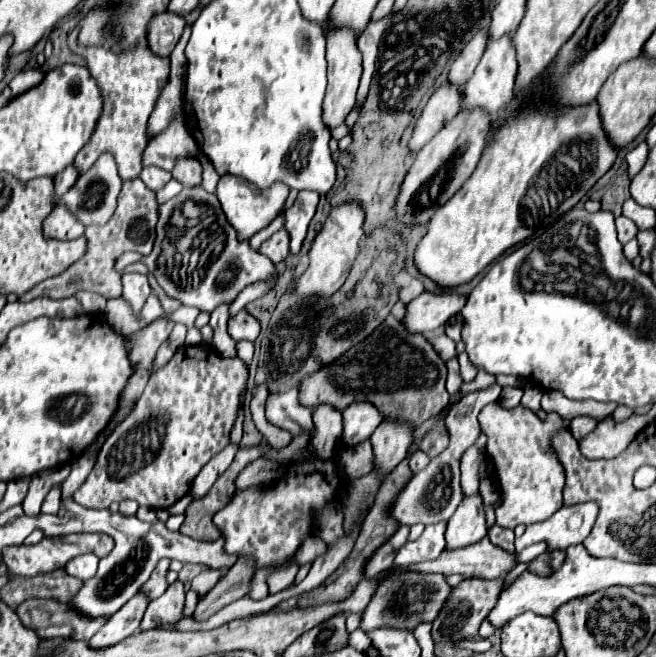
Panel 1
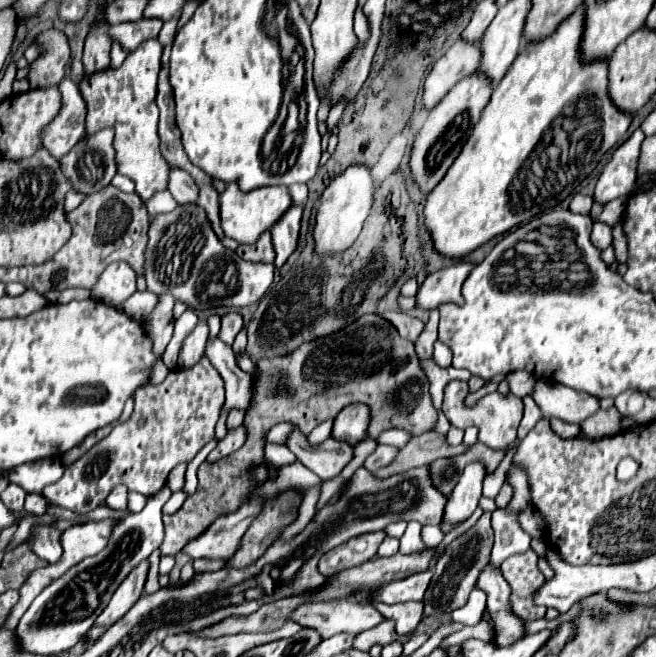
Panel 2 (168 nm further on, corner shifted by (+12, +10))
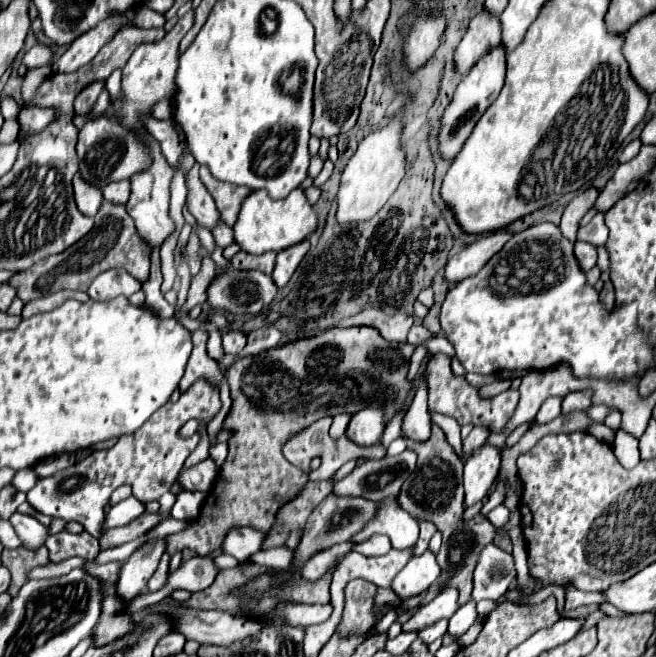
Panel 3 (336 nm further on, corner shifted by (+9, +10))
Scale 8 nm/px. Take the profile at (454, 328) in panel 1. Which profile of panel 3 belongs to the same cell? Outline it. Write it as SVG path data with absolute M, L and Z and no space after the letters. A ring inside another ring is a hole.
M415 324L413 328L411 328L411 332L409 332L409 342L411 344L425 344L427 340L433 340L435 338L435 334L433 332L429 332L425 326L421 326L421 324Z

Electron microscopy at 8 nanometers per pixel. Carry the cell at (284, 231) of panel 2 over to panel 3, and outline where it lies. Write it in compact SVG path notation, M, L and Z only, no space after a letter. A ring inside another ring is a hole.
M303 240L303 244L293 244L291 248L285 248L283 252L277 254L277 264L273 270L273 280L275 284L281 288L289 282L291 274L295 272L295 268L299 266L299 262L303 260L303 256L309 250L309 240Z

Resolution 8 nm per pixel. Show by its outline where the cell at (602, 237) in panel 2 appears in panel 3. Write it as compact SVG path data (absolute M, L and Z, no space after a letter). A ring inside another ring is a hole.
M575 242L575 256L579 260L579 266L585 268L593 268L595 262L595 254L597 254L597 246L589 244L589 242Z

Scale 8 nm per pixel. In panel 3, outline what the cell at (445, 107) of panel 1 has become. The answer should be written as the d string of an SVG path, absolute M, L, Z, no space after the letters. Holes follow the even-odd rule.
M483 10L471 20L463 40L455 50L455 72L467 74L481 56L485 56L499 44L501 44L499 16L491 16L487 10Z

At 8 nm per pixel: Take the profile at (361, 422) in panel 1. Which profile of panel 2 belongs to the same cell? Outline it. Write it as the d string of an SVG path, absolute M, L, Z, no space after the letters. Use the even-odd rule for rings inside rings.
M350 404L348 408L340 410L340 414L334 420L332 436L336 440L344 440L348 444L358 444L366 438L368 424L370 424L370 408L364 404Z

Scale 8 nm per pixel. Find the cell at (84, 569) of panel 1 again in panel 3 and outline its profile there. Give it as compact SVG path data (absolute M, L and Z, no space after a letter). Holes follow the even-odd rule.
M15 512L11 516L11 524L15 528L15 532L19 534L19 540L25 548L31 548L31 550L39 550L47 536L49 536L49 526L45 524L39 524L39 520L35 520L33 516L29 514L21 514L21 512Z

